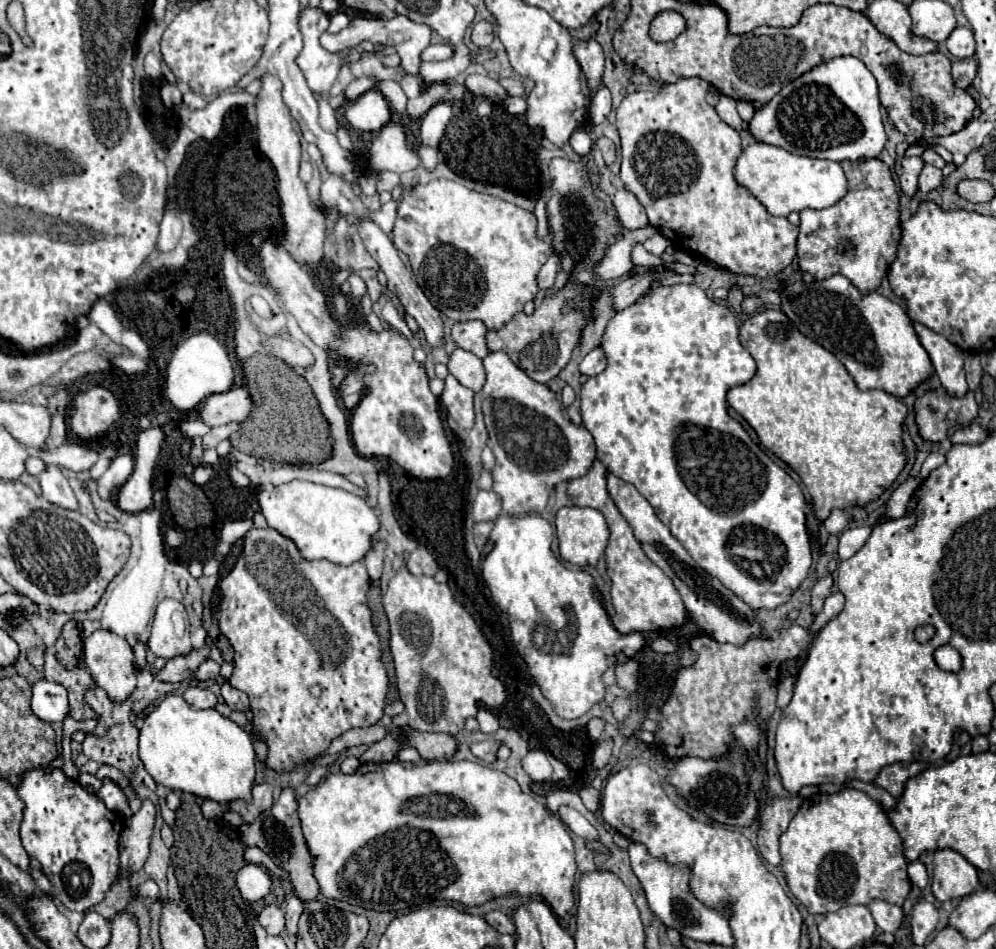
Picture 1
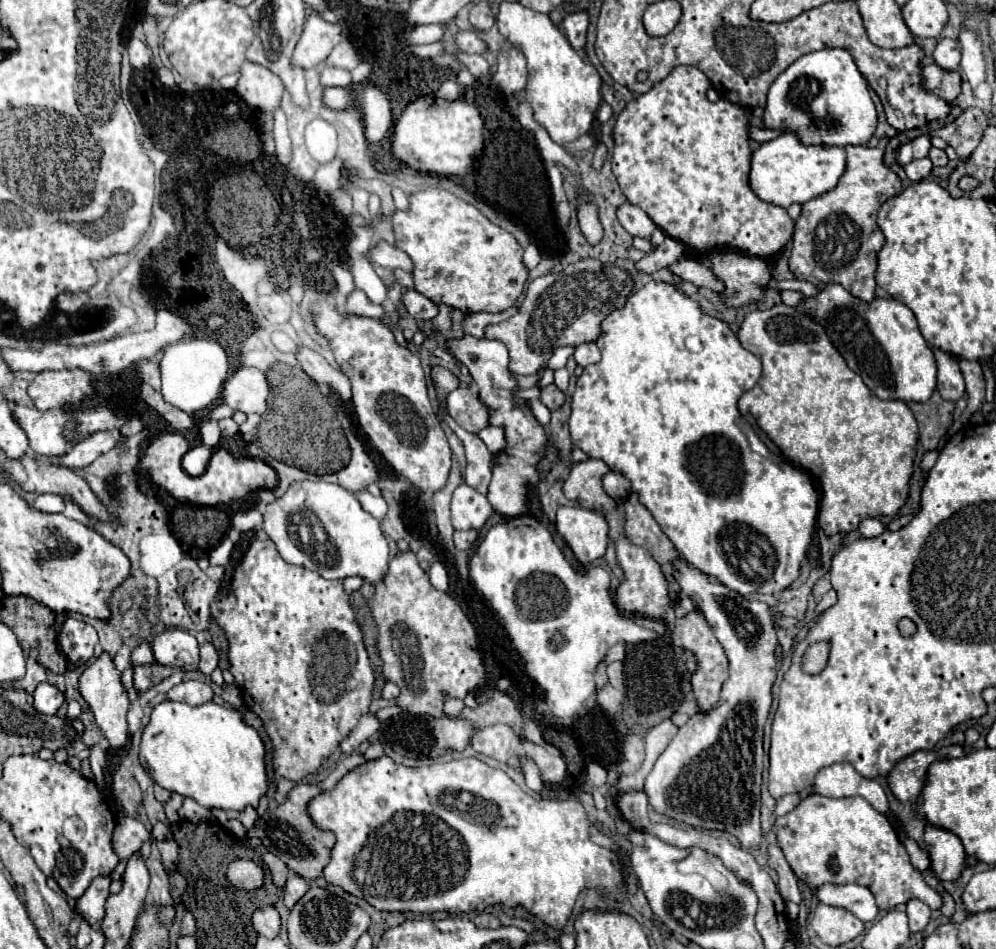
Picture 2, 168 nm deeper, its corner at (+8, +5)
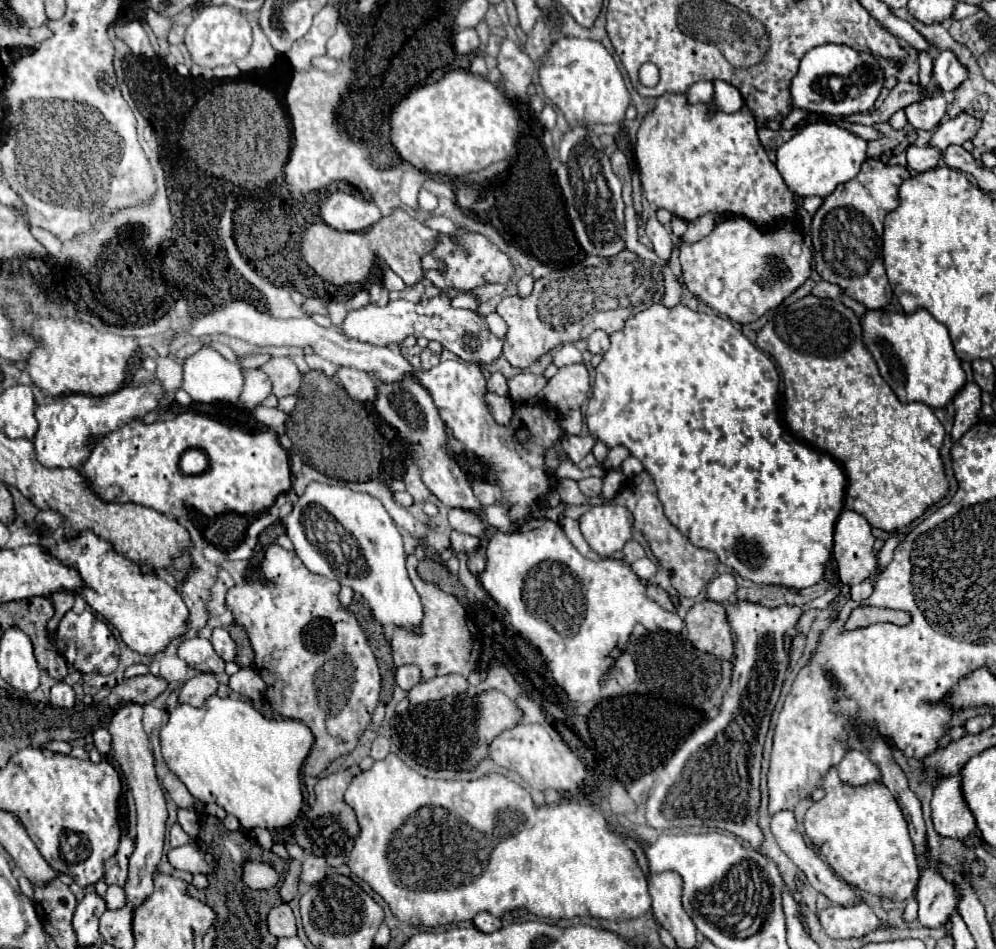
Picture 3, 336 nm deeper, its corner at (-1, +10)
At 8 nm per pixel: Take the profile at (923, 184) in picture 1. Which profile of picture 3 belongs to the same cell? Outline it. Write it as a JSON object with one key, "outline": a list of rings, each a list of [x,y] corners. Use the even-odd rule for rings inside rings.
{"outline":[[[909,146],[907,148],[907,168],[915,170],[915,172],[927,172],[933,170],[939,162],[939,150],[933,146]]]}

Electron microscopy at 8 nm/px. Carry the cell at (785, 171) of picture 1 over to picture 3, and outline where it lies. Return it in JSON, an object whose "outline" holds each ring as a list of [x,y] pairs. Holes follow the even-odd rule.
{"outline":[[[809,124],[789,142],[777,150],[777,170],[789,190],[797,196],[829,196],[839,184],[855,178],[861,164],[867,160],[867,140],[837,126],[837,124]]]}

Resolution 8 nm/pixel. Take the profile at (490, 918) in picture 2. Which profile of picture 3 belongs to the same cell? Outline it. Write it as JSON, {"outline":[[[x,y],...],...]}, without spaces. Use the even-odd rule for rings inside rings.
{"outline":[[[481,912],[473,918],[473,926],[479,930],[479,932],[495,932],[501,928],[501,920],[491,916],[489,912]]]}

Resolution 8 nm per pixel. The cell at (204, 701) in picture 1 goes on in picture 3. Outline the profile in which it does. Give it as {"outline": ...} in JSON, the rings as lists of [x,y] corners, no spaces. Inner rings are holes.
{"outline":[[[197,674],[181,686],[179,702],[189,704],[193,708],[199,708],[205,702],[205,698],[215,694],[217,686],[219,686],[219,682],[215,680],[213,674]]]}

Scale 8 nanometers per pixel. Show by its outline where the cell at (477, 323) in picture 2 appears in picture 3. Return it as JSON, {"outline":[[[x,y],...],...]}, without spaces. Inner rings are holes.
{"outline":[[[489,314],[485,320],[487,320],[487,324],[489,324],[489,330],[491,330],[499,340],[503,340],[505,334],[507,334],[507,324],[505,324],[505,320],[503,320],[499,314]]]}

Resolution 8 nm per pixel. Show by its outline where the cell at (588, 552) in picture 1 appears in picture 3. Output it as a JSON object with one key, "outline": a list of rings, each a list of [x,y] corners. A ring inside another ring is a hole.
{"outline":[[[601,504],[589,508],[579,518],[579,526],[593,552],[599,556],[611,556],[631,540],[633,514],[625,506]]]}

